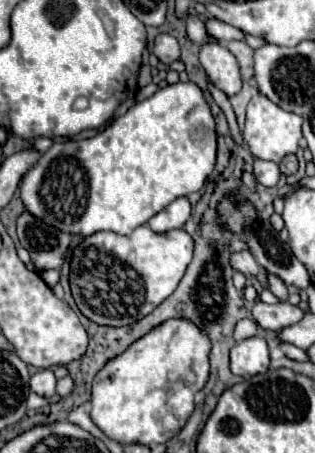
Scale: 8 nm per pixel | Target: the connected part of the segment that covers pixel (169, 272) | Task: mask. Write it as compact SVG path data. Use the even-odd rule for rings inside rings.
M143 224L137 226L131 236L95 232L83 238L83 242L71 252L69 284L75 304L85 318L99 326L129 326L147 316L175 292L191 262L191 256L193 238L181 228L157 234ZM117 258L125 266L121 266Z

